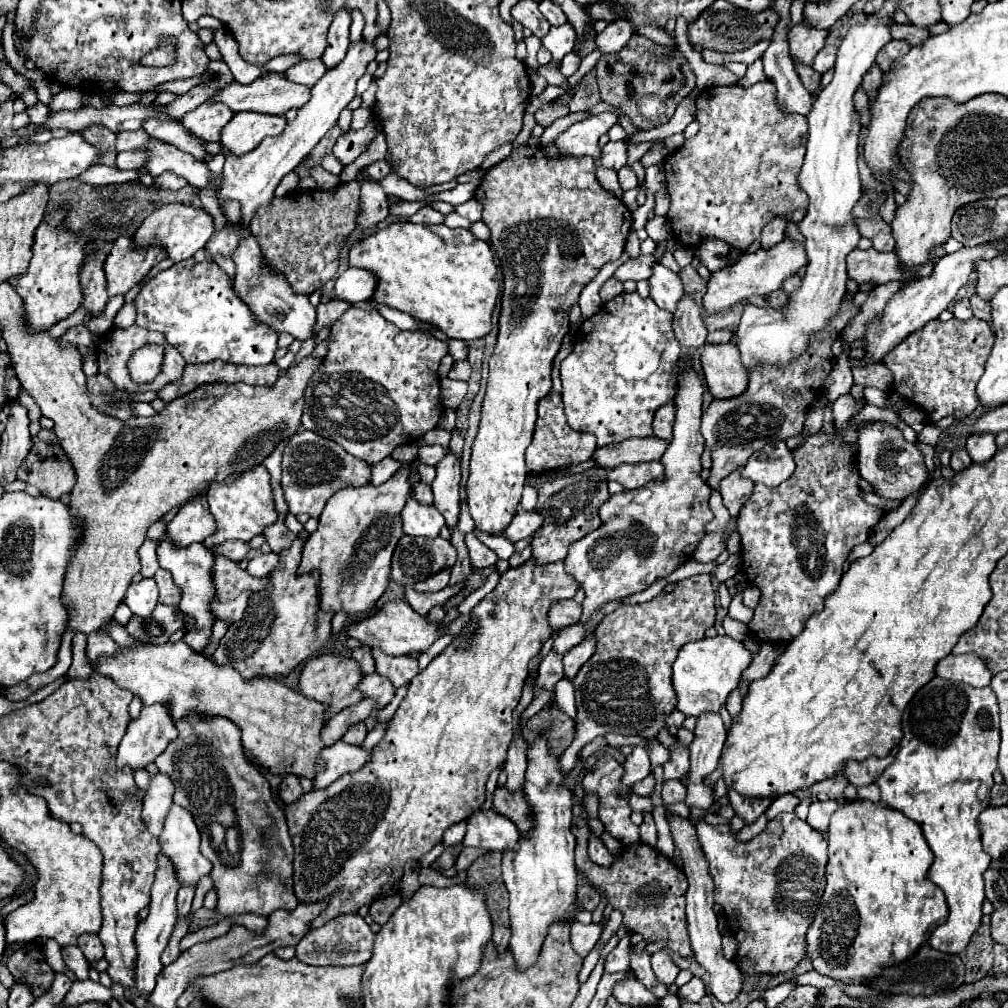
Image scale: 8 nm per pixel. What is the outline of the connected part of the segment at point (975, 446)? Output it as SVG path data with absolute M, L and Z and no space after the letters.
M971 437L971 441L967 441L967 451L975 463L985 463L997 453L995 437Z

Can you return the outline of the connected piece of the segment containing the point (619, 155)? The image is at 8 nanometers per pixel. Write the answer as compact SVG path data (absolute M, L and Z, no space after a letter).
M617 141L617 143L607 143L601 151L601 157L599 157L599 163L605 167L605 169L621 169L625 163L627 163L627 145L625 141Z

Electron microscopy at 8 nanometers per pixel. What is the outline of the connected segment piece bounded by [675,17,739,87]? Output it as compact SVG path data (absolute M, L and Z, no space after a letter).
M684 17L676 19L675 33L677 33L677 47L685 55L687 63L691 65L693 73L697 75L697 87L709 87L709 85L735 85L739 83L739 77L735 77L731 71L719 67L719 65L709 65L703 61L699 51L691 47L691 43L685 37L687 21Z

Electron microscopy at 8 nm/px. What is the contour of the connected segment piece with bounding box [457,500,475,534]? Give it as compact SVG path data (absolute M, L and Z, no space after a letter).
M467 500L463 501L460 506L459 522L457 526L464 534L472 532L475 527L474 521L469 514Z

